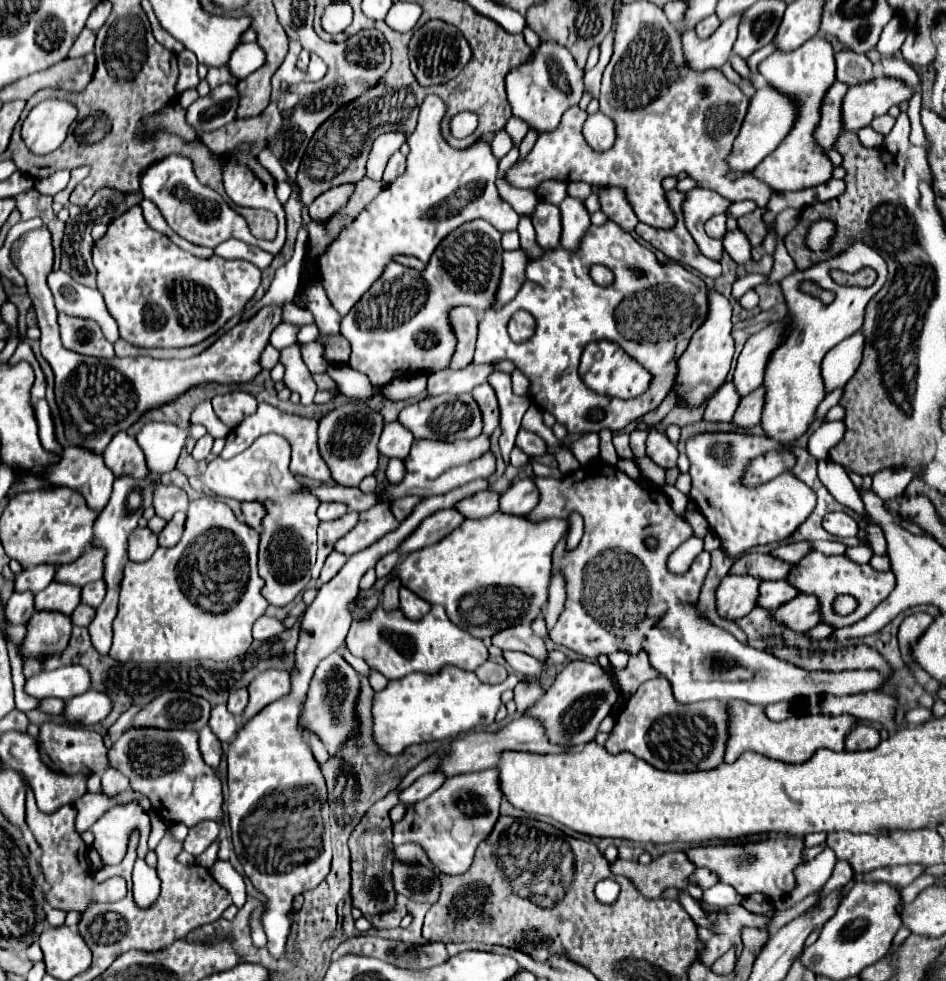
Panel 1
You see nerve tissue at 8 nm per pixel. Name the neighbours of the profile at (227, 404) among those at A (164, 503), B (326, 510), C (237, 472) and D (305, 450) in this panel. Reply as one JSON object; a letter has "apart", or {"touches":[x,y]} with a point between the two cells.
{"A":"apart","B":"apart","C":"apart","D":{"touches":[246,417]}}

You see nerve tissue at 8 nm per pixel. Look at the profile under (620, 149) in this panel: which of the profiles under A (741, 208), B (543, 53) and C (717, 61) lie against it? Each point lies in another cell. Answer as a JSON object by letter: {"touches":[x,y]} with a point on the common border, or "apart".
{"A":{"touches":[747,199]},"B":{"touches":[559,122]},"C":{"touches":[685,62]}}

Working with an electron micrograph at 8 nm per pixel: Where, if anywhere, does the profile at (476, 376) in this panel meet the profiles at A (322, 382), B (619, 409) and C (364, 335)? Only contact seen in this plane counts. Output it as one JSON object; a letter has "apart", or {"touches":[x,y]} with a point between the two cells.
{"A":"apart","B":{"touches":[510,360]},"C":{"touches":[437,370]}}

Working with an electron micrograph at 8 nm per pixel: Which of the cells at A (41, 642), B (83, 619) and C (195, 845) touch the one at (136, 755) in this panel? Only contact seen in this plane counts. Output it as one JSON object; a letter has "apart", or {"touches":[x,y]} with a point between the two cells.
{"A":"apart","B":"apart","C":{"touches":[203,820]}}

